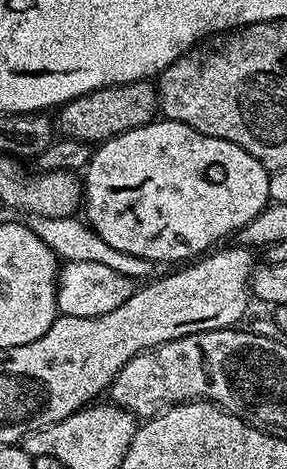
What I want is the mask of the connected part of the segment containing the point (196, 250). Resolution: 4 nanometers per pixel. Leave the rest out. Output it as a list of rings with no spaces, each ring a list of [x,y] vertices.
[[[156,118],[151,123],[138,126],[136,129],[126,130],[125,133],[120,133],[116,137],[110,137],[93,151],[92,161],[88,163],[88,167],[82,176],[84,189],[82,212],[93,231],[102,238],[102,242],[114,246],[114,250],[122,250],[122,254],[134,254],[138,258],[146,258],[157,265],[172,264],[168,266],[176,266],[181,262],[195,261],[201,254],[207,253],[213,246],[219,245],[216,243],[223,236],[228,236],[231,232],[232,235],[239,233],[240,228],[246,226],[246,222],[253,220],[262,209],[268,207],[270,203],[268,199],[269,175],[269,169],[263,168],[258,162],[258,158],[254,158],[250,154],[246,154],[246,150],[234,146],[234,142],[207,136],[182,122]]]

